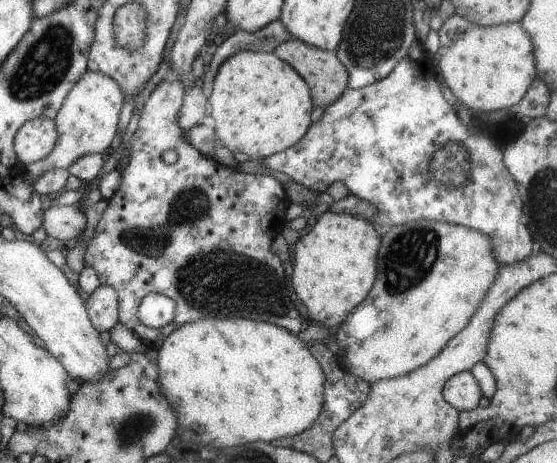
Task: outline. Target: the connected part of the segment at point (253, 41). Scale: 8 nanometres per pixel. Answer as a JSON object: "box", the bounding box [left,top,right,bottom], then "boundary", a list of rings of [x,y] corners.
{"box":[197,18,292,97],"boundary":[[[279,18],[252,33],[236,30],[236,33],[232,33],[228,39],[224,39],[220,45],[218,44],[218,47],[212,53],[210,63],[205,67],[204,73],[197,82],[202,93],[206,97],[209,96],[212,78],[218,66],[233,53],[238,53],[240,50],[272,52],[277,45],[290,38],[292,38],[292,35],[290,35],[290,32],[284,27]]]}

